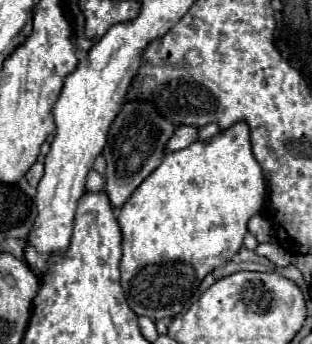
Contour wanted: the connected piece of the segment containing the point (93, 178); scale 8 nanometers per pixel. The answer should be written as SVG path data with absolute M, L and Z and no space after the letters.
M91 170L87 175L86 190L87 191L101 191L105 185L105 179L103 175L99 174L95 170Z

